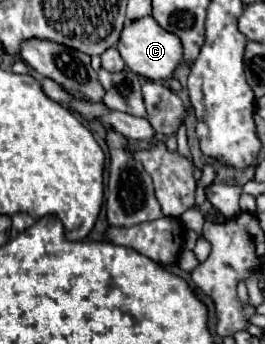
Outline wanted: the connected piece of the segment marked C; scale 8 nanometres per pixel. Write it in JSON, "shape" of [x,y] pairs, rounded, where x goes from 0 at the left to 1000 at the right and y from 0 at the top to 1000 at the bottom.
{"shape":[[[543,49],[528,61],[506,61],[498,73],[475,73],[453,119],[438,131],[438,142],[453,148],[460,172],[475,177],[475,189],[491,195],[491,206],[506,206],[528,224],[551,224],[566,235],[619,235],[634,230],[664,195],[687,177],[687,125],[657,96],[634,96],[626,84],[611,84],[581,49]]]}

